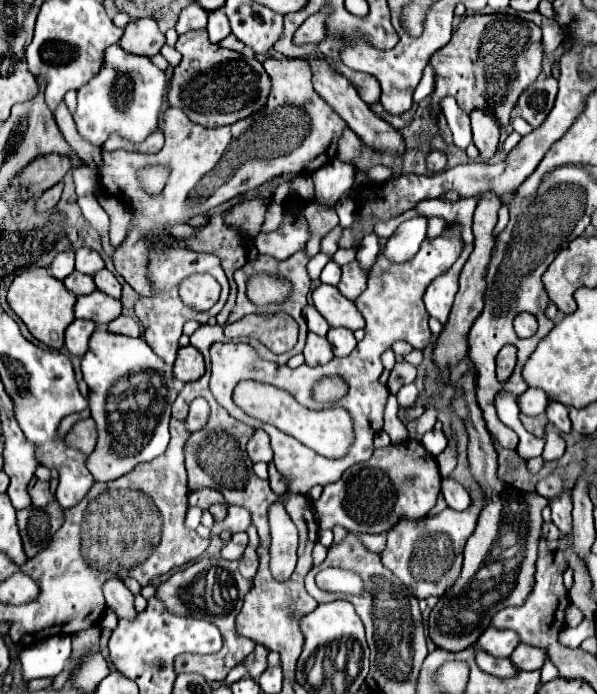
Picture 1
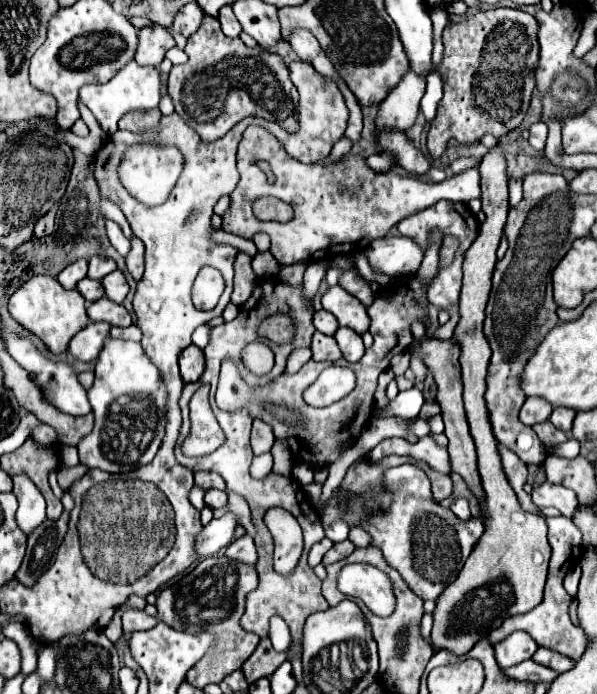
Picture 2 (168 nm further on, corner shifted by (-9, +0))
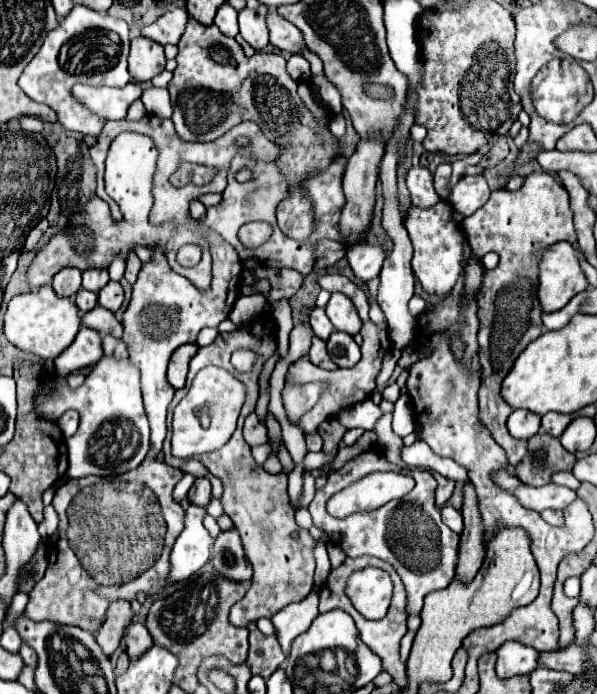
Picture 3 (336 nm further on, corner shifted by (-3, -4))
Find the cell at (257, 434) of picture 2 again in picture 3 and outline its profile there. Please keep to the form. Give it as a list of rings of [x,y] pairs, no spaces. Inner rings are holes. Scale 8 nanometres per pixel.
[[[250,413],[244,421],[244,439],[250,447],[256,447],[256,445],[264,445],[268,443],[268,433],[266,433],[266,425],[258,421],[256,413]]]

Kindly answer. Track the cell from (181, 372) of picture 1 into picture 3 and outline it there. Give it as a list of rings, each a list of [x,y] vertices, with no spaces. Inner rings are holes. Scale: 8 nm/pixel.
[[[190,343],[190,345],[182,345],[178,347],[178,351],[174,351],[174,355],[170,357],[168,363],[168,381],[174,389],[182,389],[186,383],[186,373],[188,373],[188,363],[190,359],[196,355],[198,345]]]

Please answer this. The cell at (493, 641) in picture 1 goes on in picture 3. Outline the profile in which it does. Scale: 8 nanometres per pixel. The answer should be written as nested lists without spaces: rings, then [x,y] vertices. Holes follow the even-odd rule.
[[[508,641],[496,651],[496,655],[498,655],[496,673],[500,677],[516,677],[534,671],[538,667],[540,653],[518,641]]]

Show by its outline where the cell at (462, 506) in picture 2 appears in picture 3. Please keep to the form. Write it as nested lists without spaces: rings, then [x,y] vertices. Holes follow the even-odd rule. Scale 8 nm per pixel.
[[[444,507],[442,509],[442,521],[454,531],[454,533],[460,533],[464,529],[462,525],[462,513],[456,511],[454,507]]]

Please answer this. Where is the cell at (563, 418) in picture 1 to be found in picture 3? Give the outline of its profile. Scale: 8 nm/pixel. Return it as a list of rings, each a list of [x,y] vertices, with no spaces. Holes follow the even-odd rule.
[[[546,413],[542,417],[542,429],[548,435],[560,437],[564,433],[564,429],[568,427],[568,423],[572,421],[572,415],[564,415],[564,413]]]

